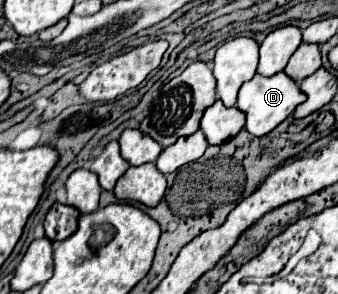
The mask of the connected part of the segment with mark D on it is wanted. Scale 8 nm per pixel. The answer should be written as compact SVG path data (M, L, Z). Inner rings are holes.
M278 72L274 76L256 74L254 78L242 84L236 106L246 112L246 130L254 136L264 136L270 130L274 130L282 120L286 120L296 110L296 106L304 102L304 98L306 94L300 90L300 84L286 72Z

